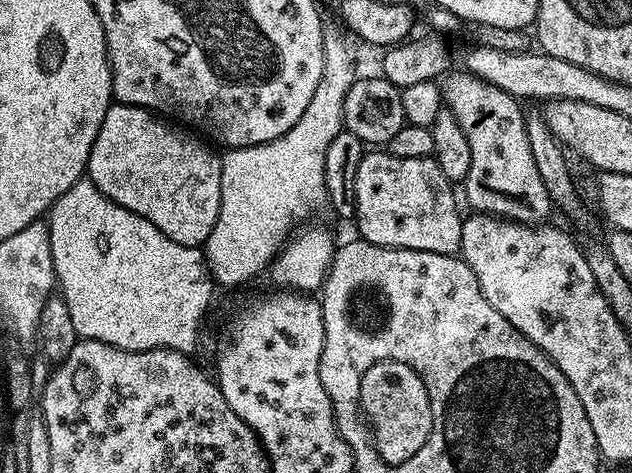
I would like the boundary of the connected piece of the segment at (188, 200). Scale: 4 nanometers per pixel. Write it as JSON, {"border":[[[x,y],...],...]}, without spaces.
{"border":[[[112,103],[105,114],[105,122],[101,122],[101,130],[97,130],[97,142],[93,142],[86,175],[110,200],[125,206],[125,210],[133,210],[133,214],[141,214],[141,218],[153,222],[153,226],[157,226],[161,234],[173,238],[173,242],[198,248],[206,245],[217,222],[223,162],[206,148],[208,145],[202,139],[186,134],[191,135],[147,108]]]}

